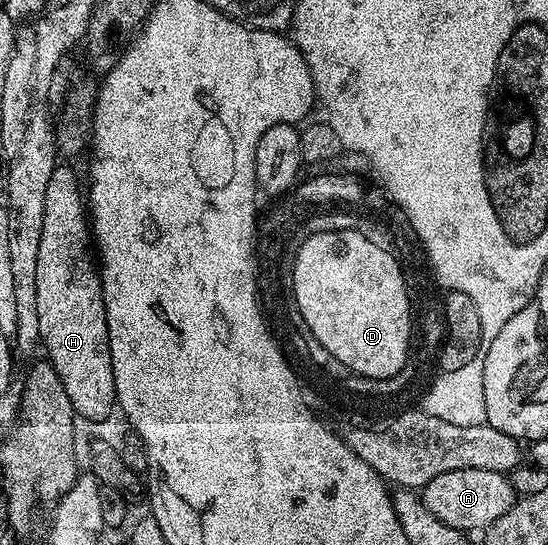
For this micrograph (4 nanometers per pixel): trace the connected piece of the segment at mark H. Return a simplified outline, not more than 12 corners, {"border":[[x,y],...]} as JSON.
{"border":[[78,176],[45,191],[41,347],[75,417],[116,412],[102,277]]}

